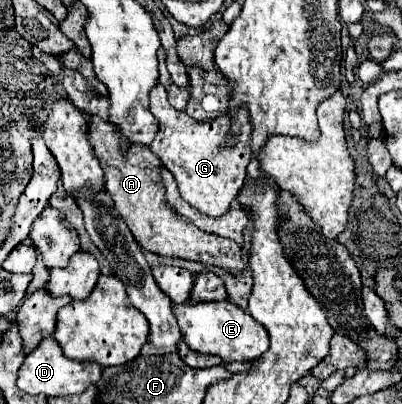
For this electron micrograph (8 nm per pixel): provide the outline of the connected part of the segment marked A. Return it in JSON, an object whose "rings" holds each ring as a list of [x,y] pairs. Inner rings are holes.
{"rings":[[[90,115],[88,123],[88,141],[94,147],[96,157],[100,159],[100,165],[104,169],[106,179],[106,191],[112,195],[114,207],[118,215],[128,223],[128,229],[132,231],[138,245],[146,251],[168,255],[168,257],[184,257],[194,261],[204,261],[208,265],[224,267],[232,273],[242,271],[242,251],[238,243],[232,243],[232,239],[224,239],[220,235],[212,235],[206,231],[200,231],[192,221],[180,217],[164,197],[164,185],[158,173],[158,167],[162,165],[160,159],[144,145],[132,145],[122,147],[122,135],[112,127],[110,121],[102,121],[98,115]]]}

